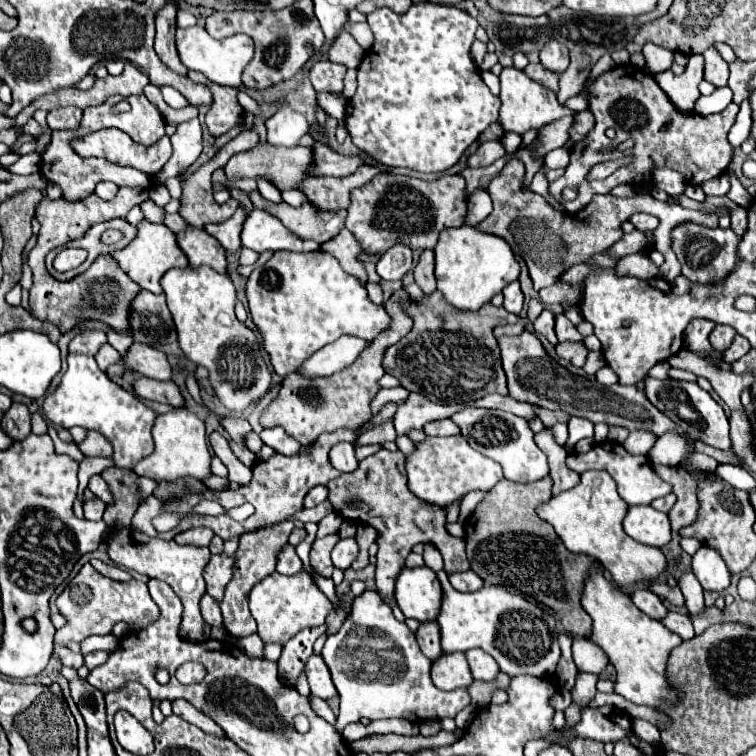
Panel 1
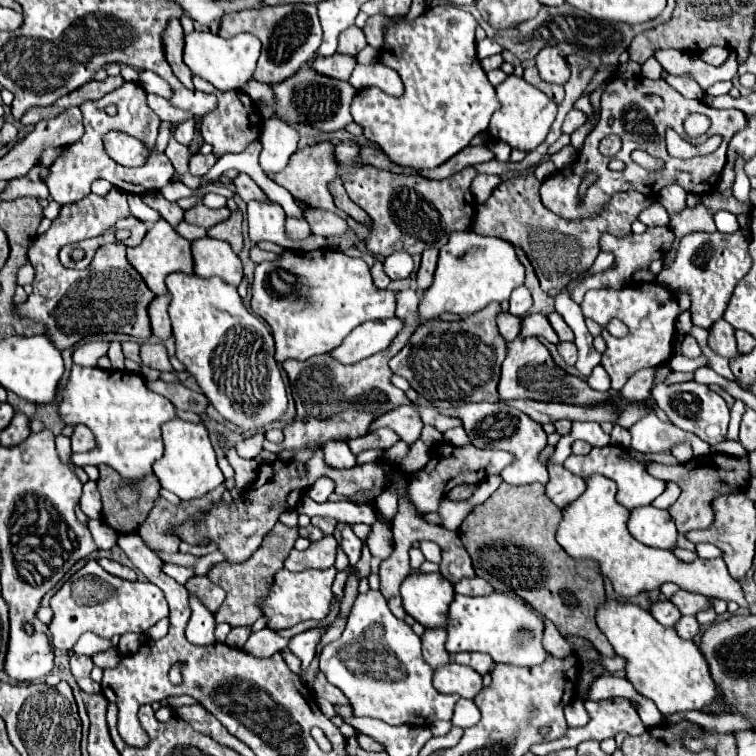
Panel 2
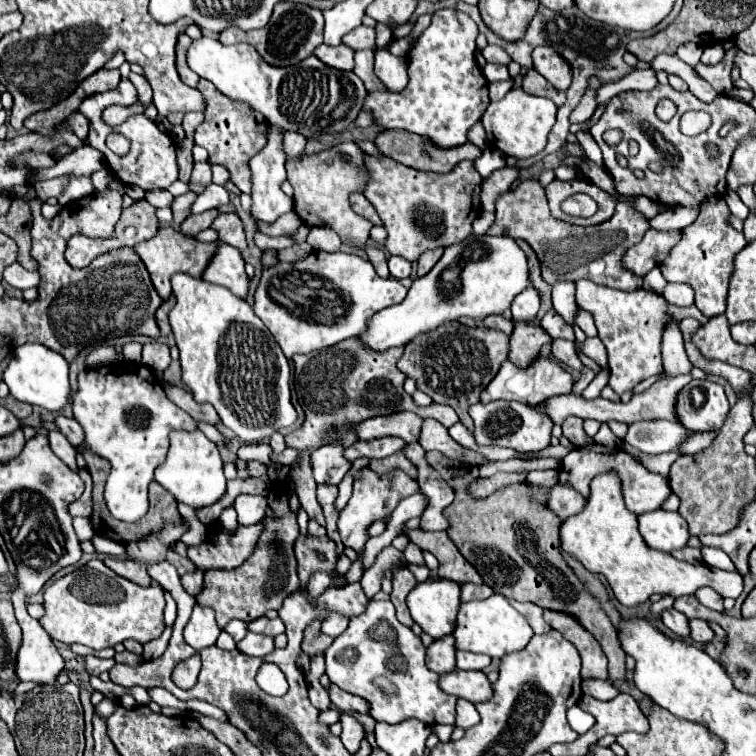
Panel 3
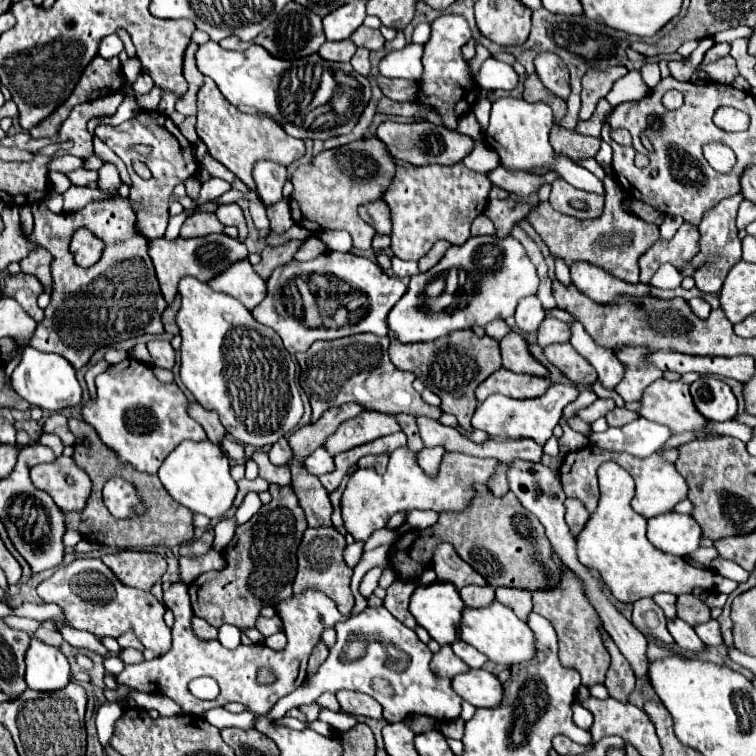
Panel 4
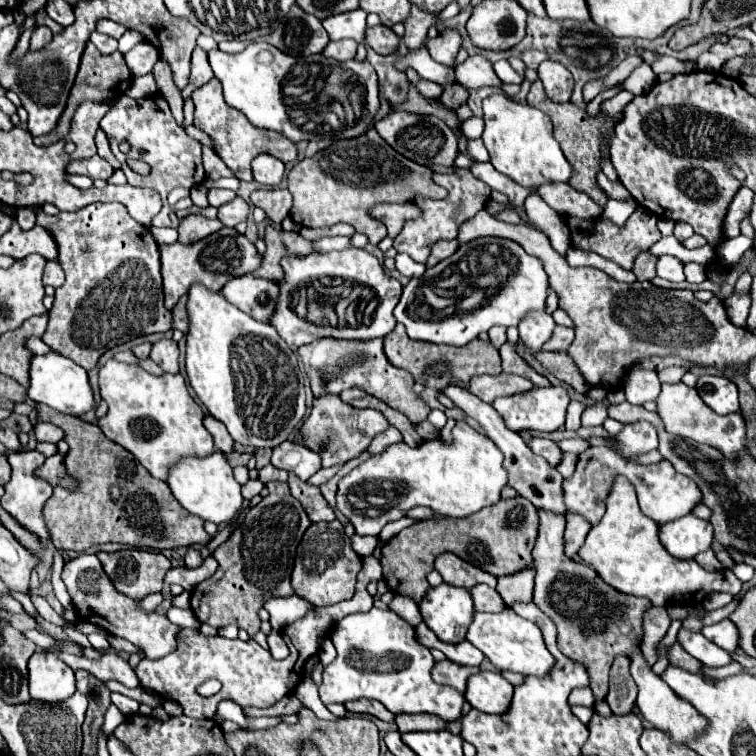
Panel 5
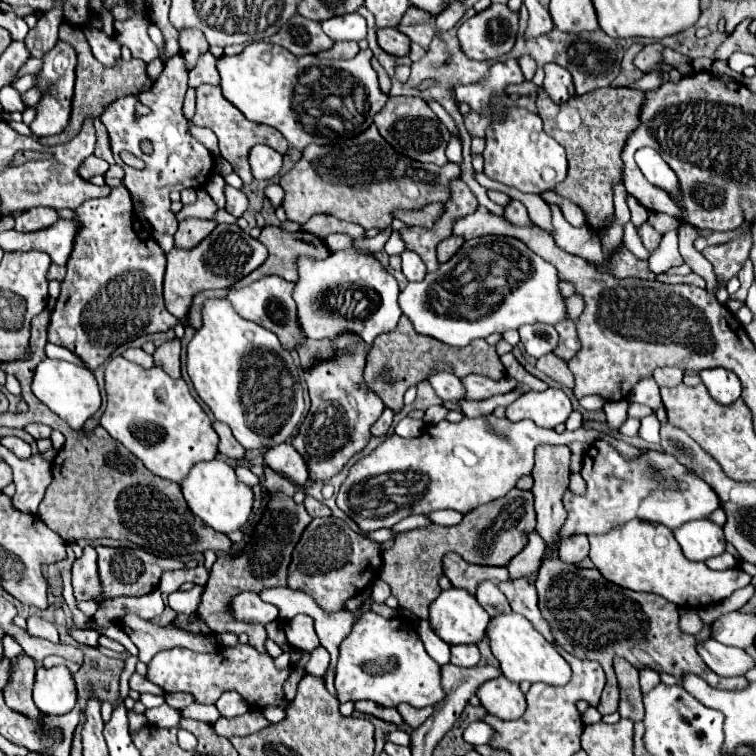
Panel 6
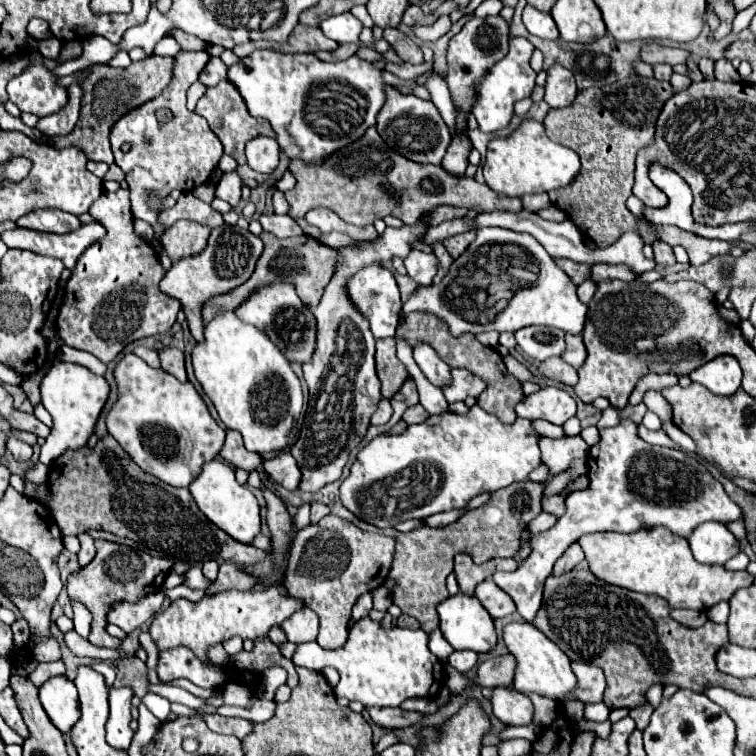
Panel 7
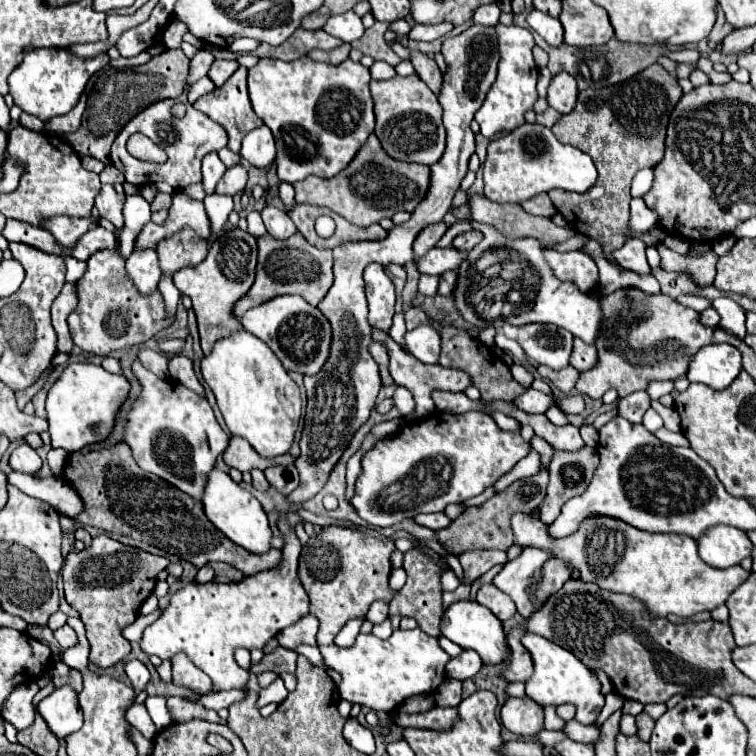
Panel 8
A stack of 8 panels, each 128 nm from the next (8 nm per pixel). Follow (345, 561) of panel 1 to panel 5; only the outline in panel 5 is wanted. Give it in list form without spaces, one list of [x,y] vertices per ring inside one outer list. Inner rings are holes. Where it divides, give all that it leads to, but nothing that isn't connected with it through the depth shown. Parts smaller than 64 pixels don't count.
[[[456,422],[452,442],[436,438],[414,448],[398,442],[374,454],[338,482],[336,502],[358,534],[378,536],[388,522],[400,520],[414,506],[428,506],[452,518],[470,516],[496,504],[506,484],[508,470],[504,468],[500,448],[466,422]]]

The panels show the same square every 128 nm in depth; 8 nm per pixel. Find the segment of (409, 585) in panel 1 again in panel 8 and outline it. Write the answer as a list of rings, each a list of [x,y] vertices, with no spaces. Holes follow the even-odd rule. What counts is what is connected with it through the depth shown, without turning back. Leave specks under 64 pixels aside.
[[[470,600],[454,602],[442,616],[440,624],[442,636],[456,642],[464,650],[476,650],[482,656],[484,664],[502,664],[510,656],[510,646],[506,644],[506,634],[502,622],[484,606]]]

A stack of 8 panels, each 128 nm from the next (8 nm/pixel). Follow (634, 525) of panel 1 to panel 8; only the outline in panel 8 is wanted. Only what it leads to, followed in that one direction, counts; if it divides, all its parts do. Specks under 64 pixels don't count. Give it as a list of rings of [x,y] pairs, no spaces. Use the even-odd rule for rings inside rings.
[[[710,528],[698,540],[702,560],[714,568],[730,568],[752,554],[752,542],[744,530],[738,528]]]

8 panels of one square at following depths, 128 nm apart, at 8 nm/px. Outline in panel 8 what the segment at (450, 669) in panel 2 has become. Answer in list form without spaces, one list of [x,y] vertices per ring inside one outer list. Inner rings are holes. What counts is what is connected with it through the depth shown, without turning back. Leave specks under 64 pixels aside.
[[[508,698],[500,712],[502,724],[522,738],[538,736],[544,728],[544,706],[526,698]]]

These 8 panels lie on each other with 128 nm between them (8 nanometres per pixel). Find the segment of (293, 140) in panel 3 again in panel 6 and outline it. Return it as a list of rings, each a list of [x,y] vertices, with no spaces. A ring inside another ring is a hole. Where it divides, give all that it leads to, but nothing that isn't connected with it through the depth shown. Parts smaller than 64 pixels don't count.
[[[204,84],[204,86],[196,88],[196,114],[192,118],[192,124],[210,128],[218,136],[218,146],[220,146],[222,158],[232,164],[234,172],[242,178],[244,186],[248,186],[253,180],[250,166],[248,166],[248,152],[254,144],[268,144],[268,146],[276,148],[280,154],[284,154],[288,148],[288,142],[284,140],[284,136],[280,136],[280,132],[276,132],[276,128],[246,120],[246,116],[232,102],[228,102],[222,96],[222,90],[218,86]]]

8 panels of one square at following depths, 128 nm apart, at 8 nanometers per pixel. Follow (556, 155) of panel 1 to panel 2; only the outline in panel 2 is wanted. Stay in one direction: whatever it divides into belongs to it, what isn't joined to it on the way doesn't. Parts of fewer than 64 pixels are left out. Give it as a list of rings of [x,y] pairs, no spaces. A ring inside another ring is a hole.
[[[542,162],[542,164],[538,164],[536,166],[536,178],[538,180],[546,180],[546,178],[550,178],[552,174],[556,174],[558,170],[556,170],[556,166],[554,166],[554,162]]]

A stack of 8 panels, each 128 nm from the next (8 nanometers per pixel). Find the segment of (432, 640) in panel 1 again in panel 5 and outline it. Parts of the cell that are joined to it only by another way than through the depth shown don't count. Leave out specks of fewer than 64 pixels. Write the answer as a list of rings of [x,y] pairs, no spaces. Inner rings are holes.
[[[444,660],[444,662],[436,662],[436,666],[432,668],[432,678],[434,678],[434,682],[448,684],[448,686],[456,688],[460,694],[464,694],[468,678],[478,674],[478,672],[480,672],[480,668],[460,666],[460,664],[454,664],[450,660]]]

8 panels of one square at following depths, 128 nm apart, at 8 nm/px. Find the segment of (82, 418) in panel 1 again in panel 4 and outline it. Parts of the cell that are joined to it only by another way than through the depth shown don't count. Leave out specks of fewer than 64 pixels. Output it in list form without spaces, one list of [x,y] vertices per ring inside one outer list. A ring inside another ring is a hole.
[[[126,358],[120,364],[108,366],[108,370],[96,378],[96,392],[98,392],[98,400],[92,400],[88,406],[82,408],[84,420],[96,428],[100,440],[106,446],[110,446],[124,462],[130,462],[140,472],[156,474],[160,464],[164,462],[164,458],[176,448],[176,444],[180,444],[184,440],[196,440],[196,442],[206,440],[204,428],[188,416],[190,402],[184,396],[184,392],[178,388],[178,384],[160,382],[154,376],[152,368],[144,362],[138,362],[136,358]],[[112,478],[104,486],[104,504],[116,518],[126,518],[132,514],[140,514],[144,504],[138,500],[138,494],[132,484],[120,478]]]

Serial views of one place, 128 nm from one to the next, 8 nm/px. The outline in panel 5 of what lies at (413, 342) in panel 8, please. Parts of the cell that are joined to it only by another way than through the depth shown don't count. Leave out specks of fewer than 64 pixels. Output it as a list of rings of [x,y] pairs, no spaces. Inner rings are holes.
[[[446,386],[442,390],[444,396],[448,396],[458,408],[462,408],[470,418],[474,418],[486,432],[486,436],[490,440],[496,442],[496,446],[502,450],[504,454],[504,466],[510,472],[510,486],[518,490],[520,496],[528,498],[536,508],[544,508],[544,510],[552,510],[552,512],[566,512],[564,502],[562,502],[562,476],[556,468],[552,468],[544,458],[536,456],[526,444],[524,440],[510,428],[506,428],[502,416],[492,408],[492,404],[482,402],[478,396],[474,396],[468,388],[460,388],[460,386]]]

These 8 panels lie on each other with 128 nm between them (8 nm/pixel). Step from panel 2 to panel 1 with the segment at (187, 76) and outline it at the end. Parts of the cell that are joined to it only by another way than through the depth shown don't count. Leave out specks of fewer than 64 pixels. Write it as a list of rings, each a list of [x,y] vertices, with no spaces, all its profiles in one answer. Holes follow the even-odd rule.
[[[164,6],[156,16],[156,54],[160,60],[180,76],[186,76],[184,64],[180,64],[176,50],[176,6]]]

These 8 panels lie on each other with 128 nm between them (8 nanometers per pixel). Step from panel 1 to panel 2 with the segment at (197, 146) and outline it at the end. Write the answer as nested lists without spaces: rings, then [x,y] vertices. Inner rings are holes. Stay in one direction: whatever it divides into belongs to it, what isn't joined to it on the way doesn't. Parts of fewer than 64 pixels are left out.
[[[189,119],[179,124],[176,130],[174,130],[174,138],[180,142],[180,144],[184,144],[184,146],[188,146],[190,144],[190,140],[192,140],[192,134],[195,132],[195,119]]]

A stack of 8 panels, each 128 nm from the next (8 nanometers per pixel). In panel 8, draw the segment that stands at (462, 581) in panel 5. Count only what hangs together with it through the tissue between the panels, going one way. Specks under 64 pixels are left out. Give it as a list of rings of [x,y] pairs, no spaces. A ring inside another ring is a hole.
[[[474,550],[474,552],[464,552],[458,556],[464,574],[466,574],[466,584],[476,580],[478,576],[486,574],[492,566],[496,564],[506,564],[506,552],[502,550]]]

